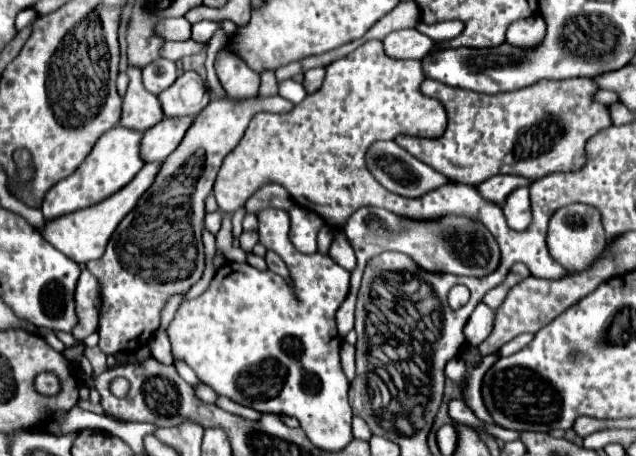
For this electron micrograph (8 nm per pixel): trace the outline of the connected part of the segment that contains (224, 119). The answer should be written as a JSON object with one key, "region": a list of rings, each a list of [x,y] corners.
{"region":[[[255,96],[245,100],[233,100],[233,98],[215,98],[209,102],[209,106],[195,118],[191,128],[187,130],[183,142],[179,148],[163,162],[157,180],[153,186],[141,196],[137,206],[127,214],[117,230],[113,232],[105,254],[99,260],[87,262],[87,270],[99,280],[103,304],[101,304],[101,322],[99,322],[99,348],[105,354],[117,354],[117,352],[133,352],[143,348],[153,334],[159,328],[161,322],[161,310],[167,302],[167,298],[175,294],[187,292],[205,270],[205,252],[203,252],[203,218],[205,218],[205,198],[213,190],[215,176],[221,168],[223,158],[239,144],[243,138],[249,120],[257,112],[291,112],[293,104],[281,96]]]}

